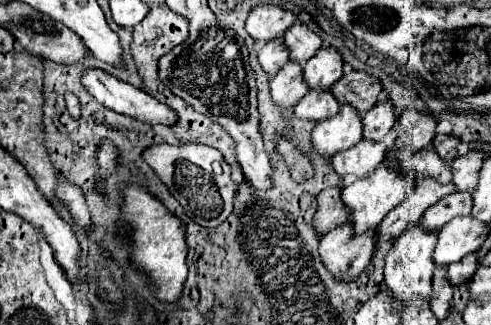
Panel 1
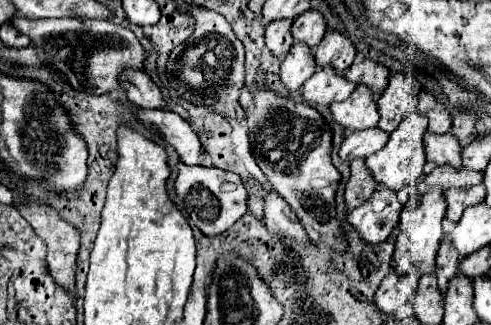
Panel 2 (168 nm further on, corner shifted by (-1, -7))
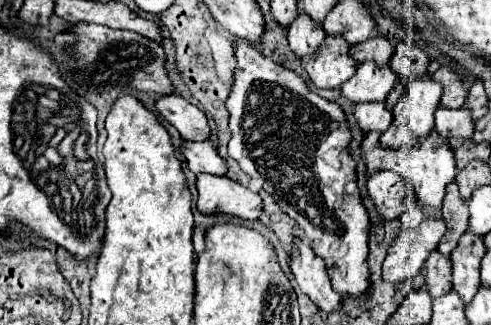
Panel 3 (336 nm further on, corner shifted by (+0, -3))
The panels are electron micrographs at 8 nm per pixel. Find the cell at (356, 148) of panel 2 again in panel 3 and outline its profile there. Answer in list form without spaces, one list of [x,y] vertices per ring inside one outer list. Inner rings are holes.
[[[384,102],[376,104],[356,104],[354,116],[364,134],[368,132],[384,132],[392,124],[392,114],[386,110]]]

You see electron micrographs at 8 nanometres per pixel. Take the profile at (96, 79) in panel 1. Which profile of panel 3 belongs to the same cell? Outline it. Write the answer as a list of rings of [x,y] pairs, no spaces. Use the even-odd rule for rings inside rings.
[[[182,140],[180,152],[184,154],[184,158],[188,162],[188,168],[194,174],[200,174],[200,172],[218,174],[218,176],[226,174],[226,162],[220,158],[218,150],[208,140],[204,140],[204,142]]]

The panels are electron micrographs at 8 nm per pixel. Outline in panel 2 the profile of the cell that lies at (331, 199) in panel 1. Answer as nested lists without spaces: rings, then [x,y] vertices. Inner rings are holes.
[[[353,160],[351,164],[351,178],[345,186],[345,202],[347,208],[353,210],[365,202],[365,198],[371,196],[371,192],[377,188],[377,182],[373,180],[371,172],[365,166],[365,160]]]

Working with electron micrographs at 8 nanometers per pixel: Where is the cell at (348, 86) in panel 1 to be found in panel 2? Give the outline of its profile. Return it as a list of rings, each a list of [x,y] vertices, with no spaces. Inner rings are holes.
[[[363,60],[359,64],[351,64],[345,70],[347,80],[355,80],[357,84],[365,84],[375,94],[381,94],[387,88],[389,76],[391,76],[391,72],[383,64],[373,62],[373,60]]]

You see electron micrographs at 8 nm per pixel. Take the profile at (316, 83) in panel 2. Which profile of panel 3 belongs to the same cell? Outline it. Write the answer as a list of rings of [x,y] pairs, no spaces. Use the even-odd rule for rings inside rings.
[[[326,36],[324,44],[304,64],[312,84],[316,88],[336,90],[352,78],[356,62],[348,54],[348,42],[342,36]]]

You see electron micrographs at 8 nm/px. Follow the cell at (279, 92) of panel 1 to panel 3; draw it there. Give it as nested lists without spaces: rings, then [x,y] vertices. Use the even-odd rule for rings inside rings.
[[[298,14],[298,18],[288,28],[288,44],[298,60],[308,60],[308,56],[314,56],[316,48],[324,44],[324,38],[326,34],[322,26],[314,24],[304,14]]]

